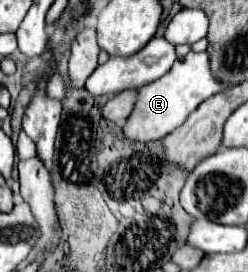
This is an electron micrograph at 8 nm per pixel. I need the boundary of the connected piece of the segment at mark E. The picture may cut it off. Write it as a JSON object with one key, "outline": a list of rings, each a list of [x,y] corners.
{"outline":[[[190,51],[184,59],[178,59],[172,69],[162,75],[158,81],[152,81],[148,85],[142,85],[138,89],[138,97],[134,103],[134,109],[124,125],[124,135],[130,141],[156,141],[166,137],[170,131],[180,127],[182,121],[210,95],[224,91],[228,85],[218,83],[210,73],[210,59],[208,53],[194,53]]]}

